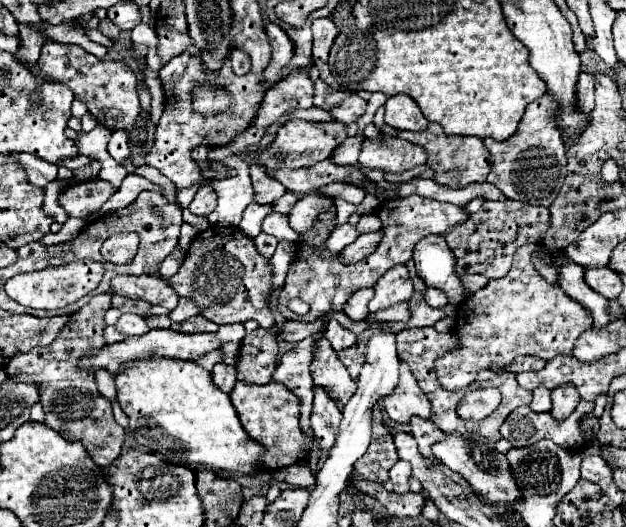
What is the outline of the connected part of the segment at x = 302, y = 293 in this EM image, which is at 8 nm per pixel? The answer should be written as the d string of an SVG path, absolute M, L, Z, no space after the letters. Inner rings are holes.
M408 196L402 200L384 202L380 206L378 218L382 220L382 240L378 248L370 256L366 256L366 260L354 266L338 264L338 256L328 256L328 254L322 256L320 252L322 236L328 236L328 222L334 222L334 214L322 214L318 224L310 232L302 234L304 240L314 248L314 256L310 256L310 260L294 260L290 264L286 284L278 298L278 308L284 318L312 322L330 310L342 310L342 306L346 304L346 300L350 298L354 290L364 288L364 286L374 286L386 270L390 270L396 264L406 264L412 258L412 250L418 244L418 240L430 234L446 234L456 224L466 222L468 212L466 212L466 206L454 206L454 204L446 204L446 202L438 202L438 200L430 200L422 196ZM292 298L304 300L310 306L310 312L304 316L292 314L292 310L288 310L288 302Z

